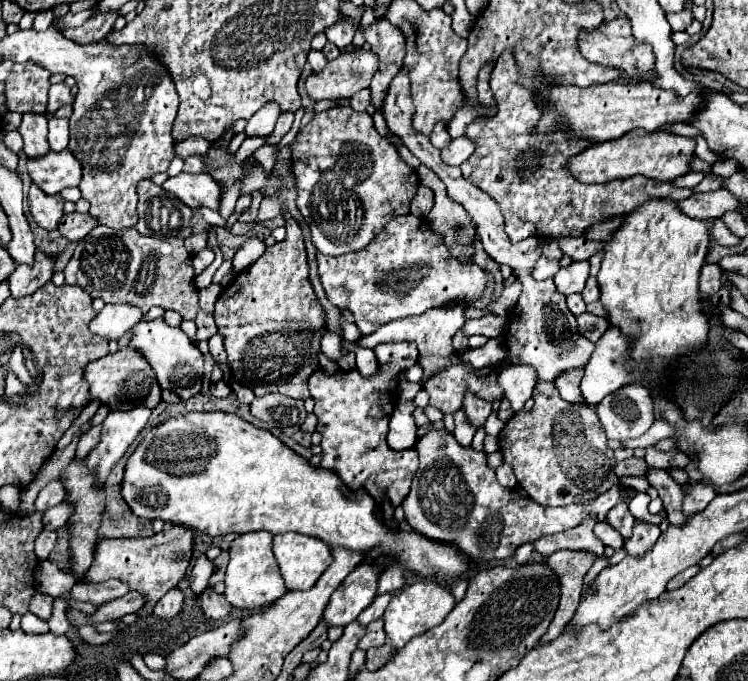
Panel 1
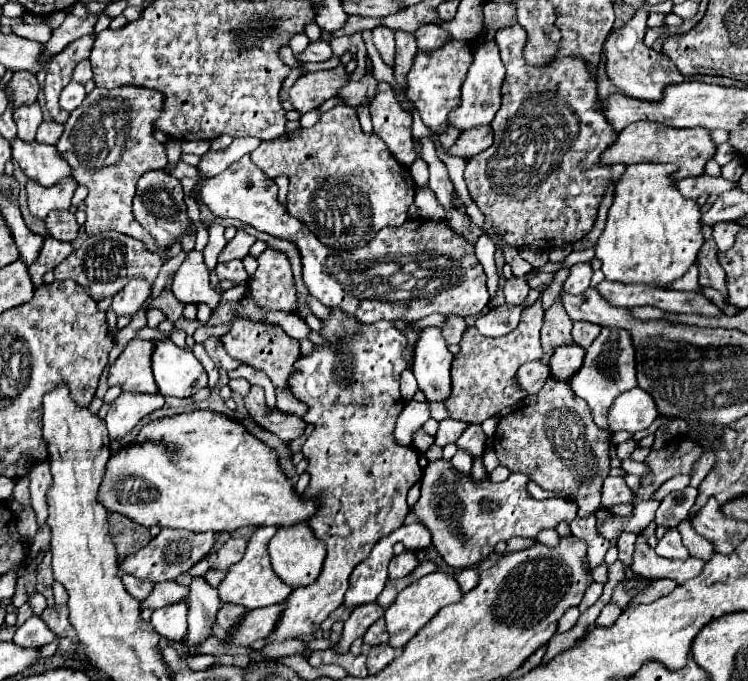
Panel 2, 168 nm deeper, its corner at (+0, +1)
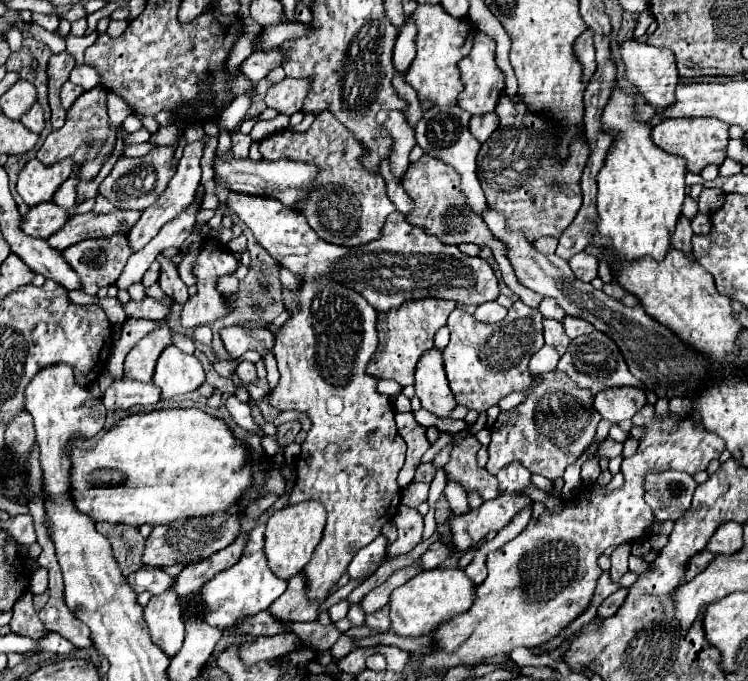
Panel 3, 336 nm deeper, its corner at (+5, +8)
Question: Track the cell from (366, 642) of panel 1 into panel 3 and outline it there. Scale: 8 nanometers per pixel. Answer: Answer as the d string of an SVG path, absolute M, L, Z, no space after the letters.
M384 606L382 610L378 610L376 614L366 616L366 626L370 630L378 630L378 632L388 632L390 630L390 618L388 618L388 606Z

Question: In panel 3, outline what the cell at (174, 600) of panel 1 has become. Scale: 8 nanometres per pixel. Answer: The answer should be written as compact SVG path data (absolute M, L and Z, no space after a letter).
M170 590L152 596L144 608L144 618L150 628L154 644L158 644L166 656L174 656L184 642L184 622L182 622L182 604L178 596Z

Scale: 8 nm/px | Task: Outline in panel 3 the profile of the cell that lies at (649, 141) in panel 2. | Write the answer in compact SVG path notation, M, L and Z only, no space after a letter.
M698 118L690 122L678 122L678 120L662 120L660 124L652 126L650 130L652 142L662 148L668 154L686 158L686 168L694 174L700 174L700 170L708 164L722 164L726 158L726 142L728 142L728 124L718 122L714 118Z

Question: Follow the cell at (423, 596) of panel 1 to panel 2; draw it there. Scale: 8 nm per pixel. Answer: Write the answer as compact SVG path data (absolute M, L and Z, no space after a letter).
M431 573L421 577L419 581L411 583L409 587L405 587L397 599L393 601L393 605L387 609L385 613L385 621L387 621L387 631L389 631L389 645L391 647L405 647L415 633L427 623L431 621L439 609L451 605L451 603L459 603L463 597L459 583L455 581L453 575L445 575L445 573Z

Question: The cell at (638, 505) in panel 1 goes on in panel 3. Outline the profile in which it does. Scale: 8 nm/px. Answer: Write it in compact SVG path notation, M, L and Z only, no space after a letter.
M662 472L662 474L650 474L650 478L646 478L646 502L648 506L654 510L656 520L678 520L688 508L690 508L690 500L692 494L696 490L696 480L686 474L686 472Z

